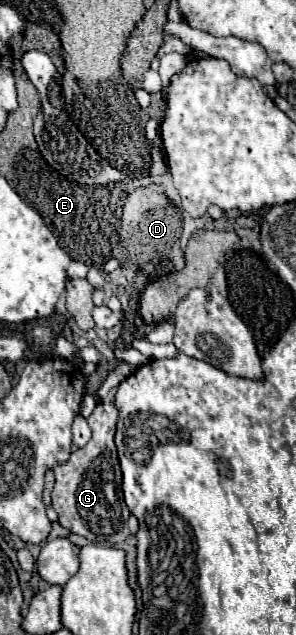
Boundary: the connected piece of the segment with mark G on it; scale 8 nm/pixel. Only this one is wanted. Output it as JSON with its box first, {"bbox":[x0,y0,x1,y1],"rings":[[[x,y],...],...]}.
{"bbox":[52,403,130,547],"rings":[[[98,403],[88,417],[92,439],[84,447],[72,451],[64,465],[54,467],[56,483],[52,491],[52,507],[58,513],[58,523],[68,531],[86,537],[90,543],[104,547],[114,547],[130,535],[130,511],[122,495],[122,471],[114,443],[116,419],[118,407],[114,403]]]}

